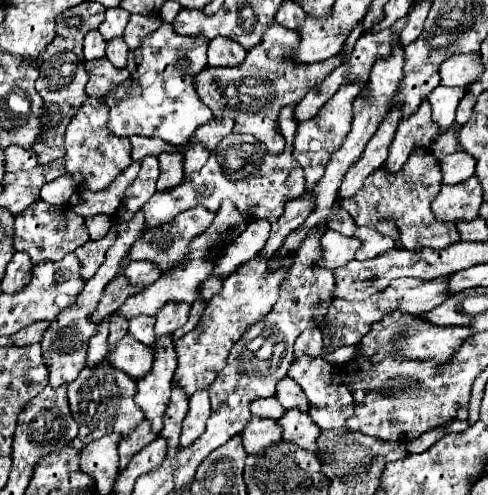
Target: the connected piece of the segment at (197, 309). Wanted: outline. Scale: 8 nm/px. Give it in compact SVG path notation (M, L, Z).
M201 298L195 300L195 303L192 304L189 314L189 320L187 321L187 323L183 327L181 327L181 329L174 331L172 335L173 343L175 343L178 339L183 337L185 334L189 333L196 327L205 307L206 304Z

